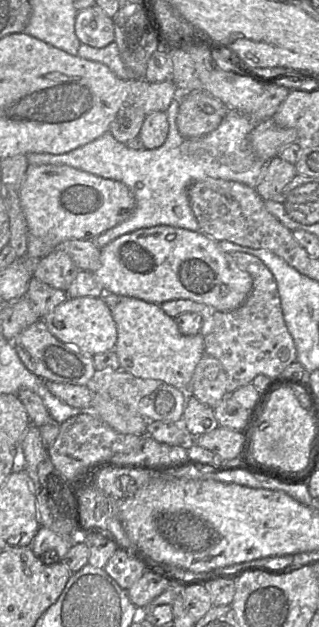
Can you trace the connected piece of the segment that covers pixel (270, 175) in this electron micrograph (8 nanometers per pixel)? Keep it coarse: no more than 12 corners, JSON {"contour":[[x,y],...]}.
{"contour":[[276,156],[256,186],[263,200],[282,192],[296,174],[293,164]]}

